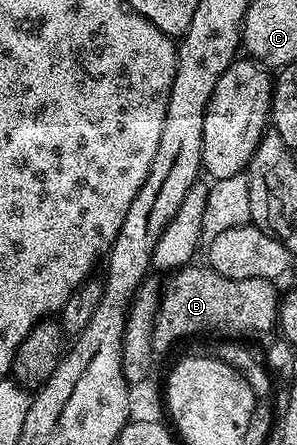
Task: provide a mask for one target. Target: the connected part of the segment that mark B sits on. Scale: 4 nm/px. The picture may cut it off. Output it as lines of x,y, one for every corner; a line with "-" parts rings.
210,265
180,267
170,276
162,288
157,309
157,321
153,325
153,349
156,356
170,349
174,343
187,339
190,335
211,335
207,337
247,337
243,335
267,335
276,330
279,321
279,301
281,291
269,279
230,279
217,273

